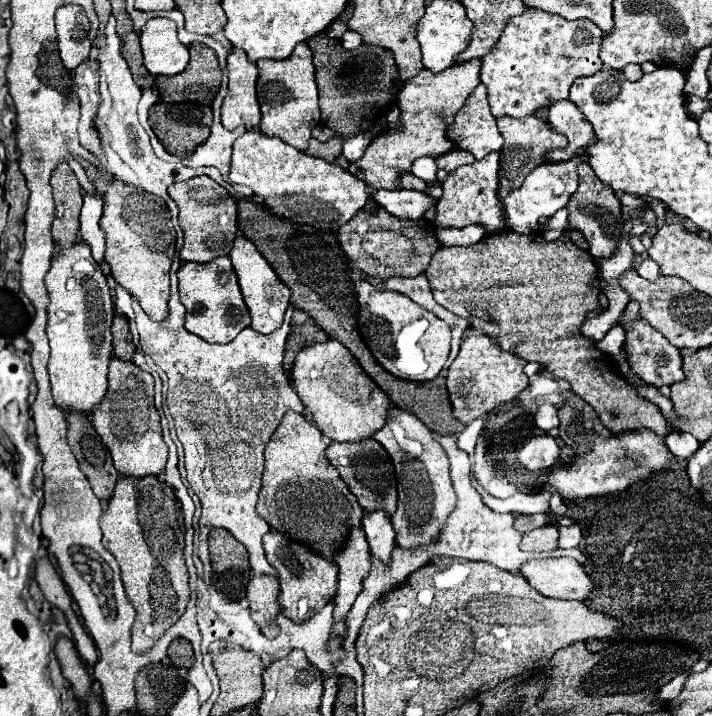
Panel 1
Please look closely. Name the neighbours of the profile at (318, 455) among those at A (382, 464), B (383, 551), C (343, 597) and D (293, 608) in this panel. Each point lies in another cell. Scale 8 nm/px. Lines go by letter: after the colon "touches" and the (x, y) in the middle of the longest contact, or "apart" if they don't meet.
A: touches (343, 479)
B: touches (361, 520)
C: touches (347, 542)
D: touches (302, 545)

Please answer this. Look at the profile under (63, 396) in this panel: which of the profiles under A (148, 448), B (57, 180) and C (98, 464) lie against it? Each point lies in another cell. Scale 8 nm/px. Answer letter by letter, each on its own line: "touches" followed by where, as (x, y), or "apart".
A: touches (107, 384)
B: touches (67, 244)
C: touches (78, 411)

